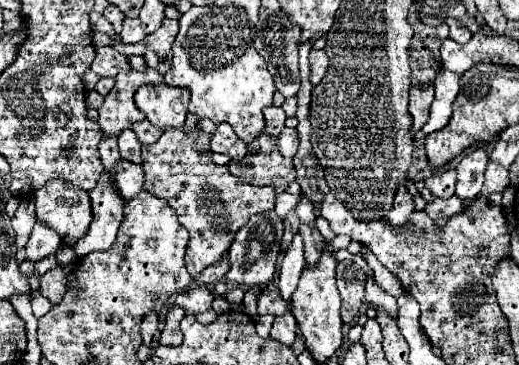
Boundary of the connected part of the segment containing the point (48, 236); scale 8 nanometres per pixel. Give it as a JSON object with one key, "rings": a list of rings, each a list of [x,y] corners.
{"rings":[[[36,222],[32,236],[26,244],[26,260],[38,262],[50,254],[56,254],[58,248],[60,248],[58,234],[54,234],[54,230],[50,230],[46,224]]]}

